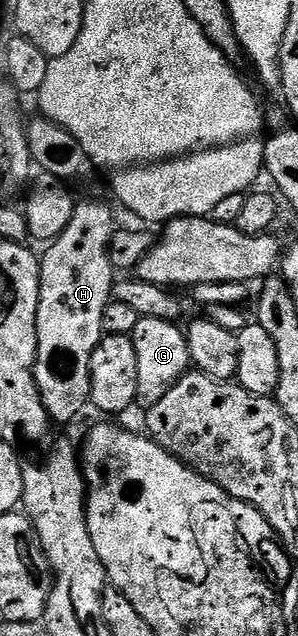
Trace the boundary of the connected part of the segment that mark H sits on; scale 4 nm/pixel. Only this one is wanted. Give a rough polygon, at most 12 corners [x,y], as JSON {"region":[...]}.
{"region":[[81,200],[40,257],[36,386],[57,426],[92,400],[117,229]]}

